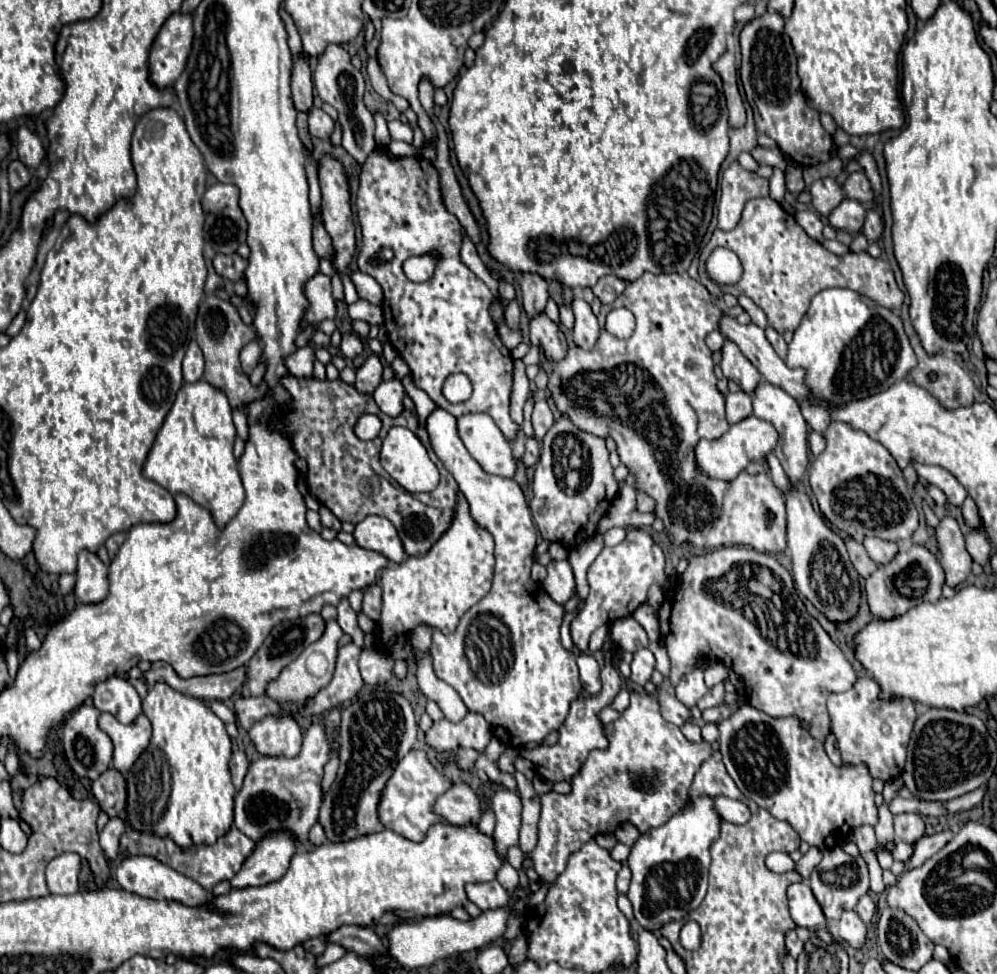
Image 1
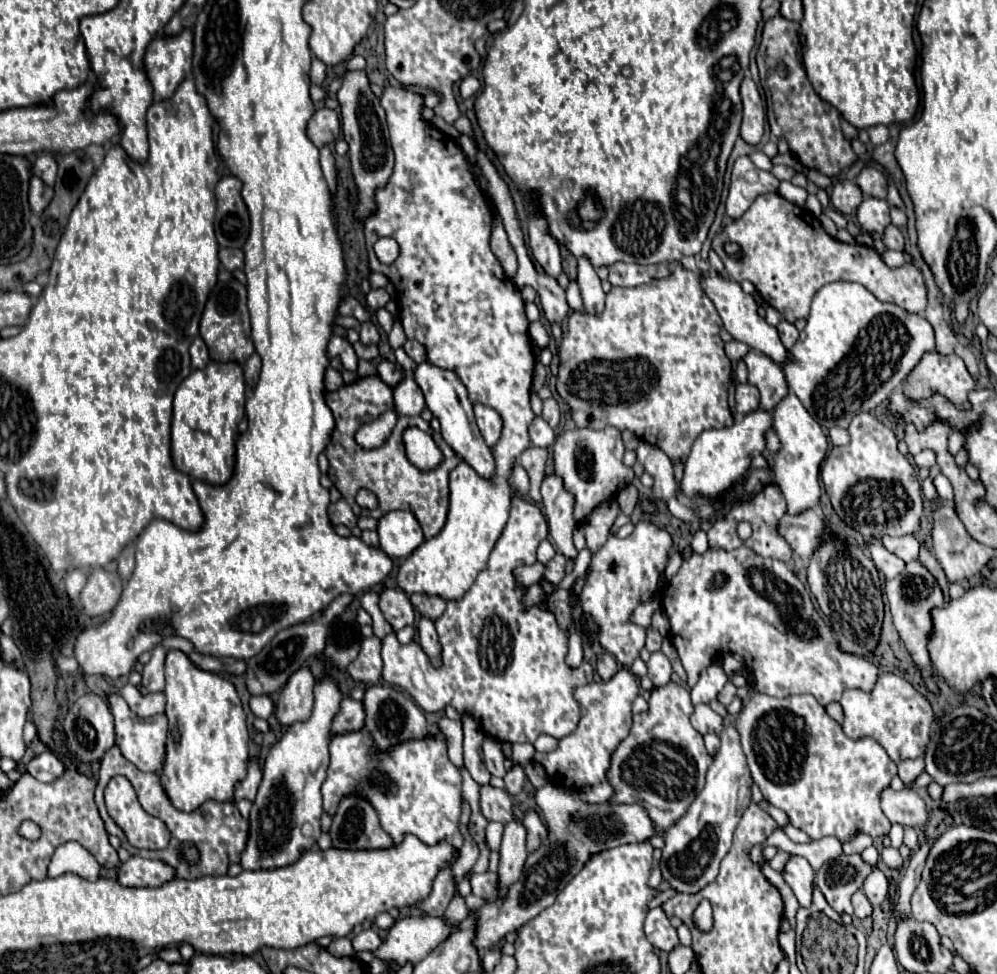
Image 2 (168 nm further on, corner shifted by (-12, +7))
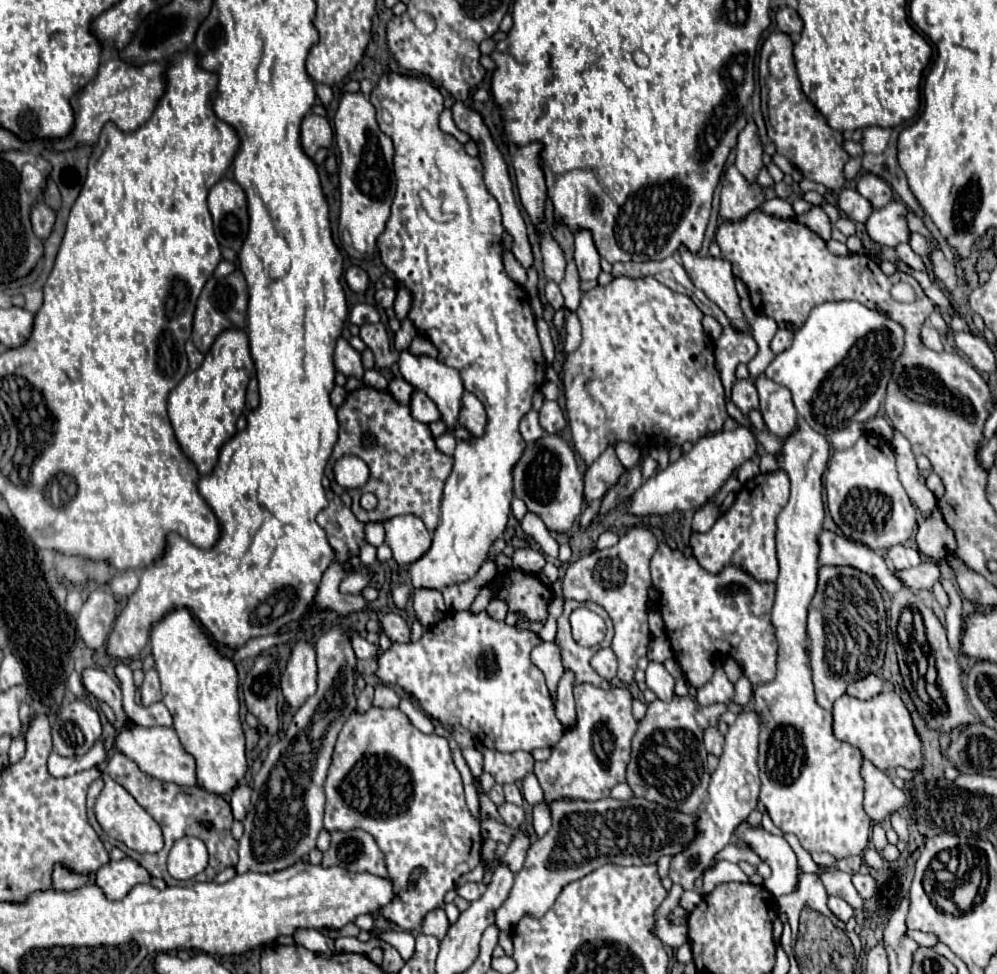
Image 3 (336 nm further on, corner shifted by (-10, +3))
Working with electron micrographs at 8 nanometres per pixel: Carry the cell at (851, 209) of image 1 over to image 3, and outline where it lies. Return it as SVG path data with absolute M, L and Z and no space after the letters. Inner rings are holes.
M889 202L883 208L875 208L865 222L871 240L883 246L897 246L897 242L907 242L909 228L905 222L907 208L901 202Z

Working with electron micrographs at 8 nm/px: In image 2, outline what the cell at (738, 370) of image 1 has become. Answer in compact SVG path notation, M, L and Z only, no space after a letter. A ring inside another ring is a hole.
M749 352L745 358L749 368L749 384L753 384L761 394L761 408L773 414L775 406L789 394L785 376L777 364L773 364L767 356Z

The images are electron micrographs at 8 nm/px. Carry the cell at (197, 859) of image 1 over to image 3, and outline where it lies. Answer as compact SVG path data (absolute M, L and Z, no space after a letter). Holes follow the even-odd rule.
M115 752L113 756L109 756L107 766L105 766L105 774L111 776L115 782L119 782L123 788L127 788L127 792L155 818L155 822L157 822L157 824L161 826L161 830L163 830L165 846L163 846L163 850L157 852L157 854L139 854L139 852L133 852L133 850L125 848L121 842L109 838L109 836L101 830L101 826L99 826L97 820L95 820L95 812L93 812L93 804L95 804L99 792L101 792L101 788L103 788L103 780L101 780L101 778L95 780L95 782L89 786L89 792L87 792L87 814L89 814L89 820L91 820L95 832L99 834L101 840L107 840L107 842L111 842L113 846L119 846L127 856L131 856L131 858L135 858L137 862L141 862L141 866L145 866L151 876L163 878L163 880L167 882L167 886L185 884L185 882L179 882L179 880L171 878L171 874L167 872L167 866L165 866L169 848L171 848L179 838L183 838L183 836L201 838L201 840L205 842L207 850L209 850L209 866L207 866L201 874L197 874L197 876L193 878L193 882L209 882L209 880L213 880L223 868L237 864L237 840L235 840L233 834L231 834L233 814L231 814L231 806L229 806L229 802L227 802L225 798L215 796L215 794L209 794L209 792L205 792L205 790L201 790L201 788L197 788L197 786L187 788L187 786L177 786L177 784L173 784L173 782L161 782L161 780L157 780L157 778L151 778L151 776L143 774L143 772L139 770L139 766L137 766L133 760L125 758L121 752Z

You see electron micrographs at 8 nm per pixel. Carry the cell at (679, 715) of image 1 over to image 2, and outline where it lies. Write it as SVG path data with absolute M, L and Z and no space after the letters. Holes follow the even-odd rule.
M707 704L695 706L691 724L699 734L709 734L709 732L719 734L719 730L723 730L723 718L719 714L715 714Z

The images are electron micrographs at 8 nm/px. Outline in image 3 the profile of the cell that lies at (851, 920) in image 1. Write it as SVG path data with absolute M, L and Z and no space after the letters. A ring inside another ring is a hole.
M819 872L819 876L821 876L821 882L825 884L829 894L841 896L855 910L863 906L863 898L857 894L857 890L851 882L851 874L845 874L845 872Z

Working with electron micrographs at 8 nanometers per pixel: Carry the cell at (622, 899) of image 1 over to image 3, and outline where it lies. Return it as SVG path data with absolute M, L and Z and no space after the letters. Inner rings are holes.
M684 891L681 896L680 904L685 910L692 912L702 900L702 896L696 891Z

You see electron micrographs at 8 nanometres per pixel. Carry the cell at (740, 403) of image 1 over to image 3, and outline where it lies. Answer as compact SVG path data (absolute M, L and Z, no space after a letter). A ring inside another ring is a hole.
M737 380L733 386L731 400L743 412L743 416L749 416L751 410L757 410L759 398L757 398L757 390L753 386L753 380Z

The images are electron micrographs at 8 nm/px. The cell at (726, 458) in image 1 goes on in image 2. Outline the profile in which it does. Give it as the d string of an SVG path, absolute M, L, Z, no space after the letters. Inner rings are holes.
M757 410L743 416L741 420L735 420L735 424L729 428L701 432L691 448L691 458L687 458L685 462L685 474L679 492L689 500L697 496L715 498L723 494L727 488L743 478L751 460L765 450L765 432L771 428L771 424L771 414L765 410Z

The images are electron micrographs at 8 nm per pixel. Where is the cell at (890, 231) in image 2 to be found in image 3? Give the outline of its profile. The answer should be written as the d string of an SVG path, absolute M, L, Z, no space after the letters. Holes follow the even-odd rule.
M897 244L897 246L895 246L895 252L897 252L897 258L903 260L903 262L907 262L913 270L927 270L925 264L923 264L923 260L921 260L921 256L917 256L917 254L911 250L909 244Z

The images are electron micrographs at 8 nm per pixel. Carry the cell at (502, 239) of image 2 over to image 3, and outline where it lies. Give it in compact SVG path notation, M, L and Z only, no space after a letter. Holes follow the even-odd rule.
M503 250L503 264L505 264L505 272L509 274L511 280L515 280L519 286L523 286L527 282L525 268L515 260L515 256L509 250Z

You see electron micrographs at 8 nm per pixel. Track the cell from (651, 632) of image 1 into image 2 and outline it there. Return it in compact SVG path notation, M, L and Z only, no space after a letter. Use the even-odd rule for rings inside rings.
M657 610L657 612L653 614L653 622L651 622L651 626L657 628L662 636L669 636L670 625L667 618L665 618L665 614L663 614L661 610Z

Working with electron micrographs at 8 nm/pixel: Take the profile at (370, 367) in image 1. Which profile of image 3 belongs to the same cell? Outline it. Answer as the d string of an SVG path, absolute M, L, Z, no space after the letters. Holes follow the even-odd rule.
M393 378L387 386L387 390L401 402L401 404L409 404L409 398L411 398L411 392L413 392L413 386L409 382L405 382L403 378Z

